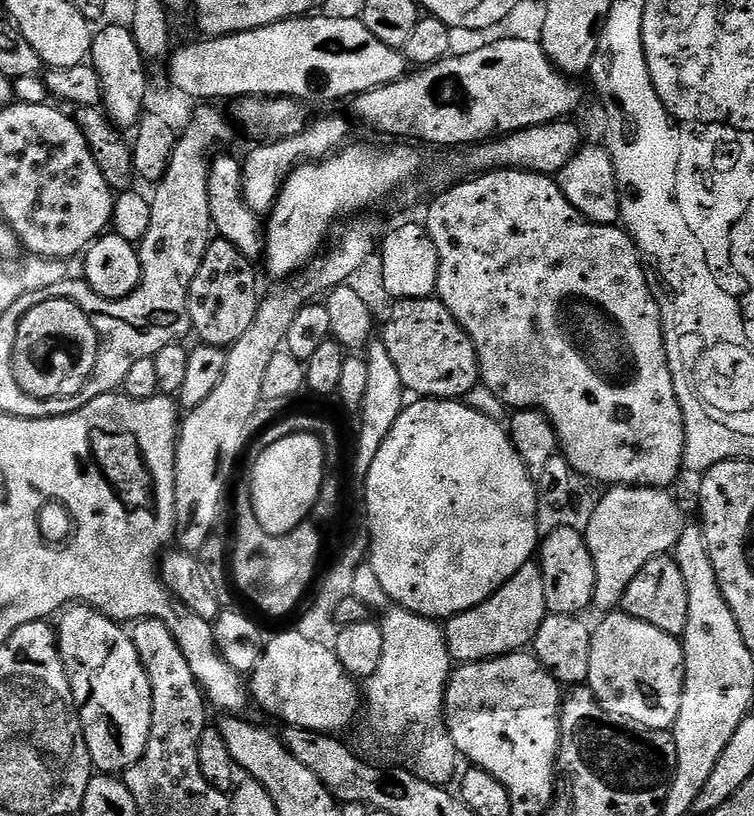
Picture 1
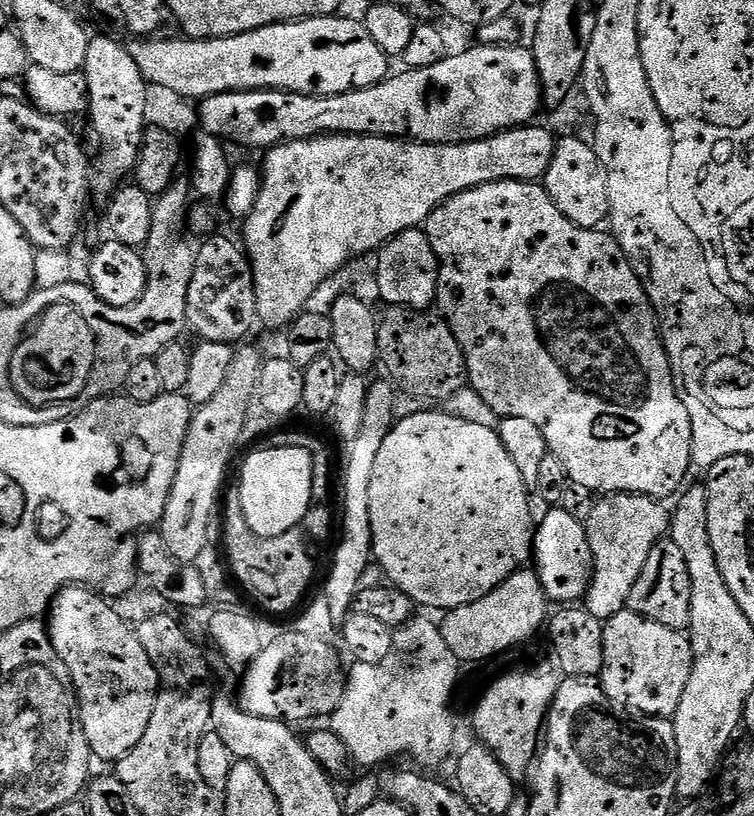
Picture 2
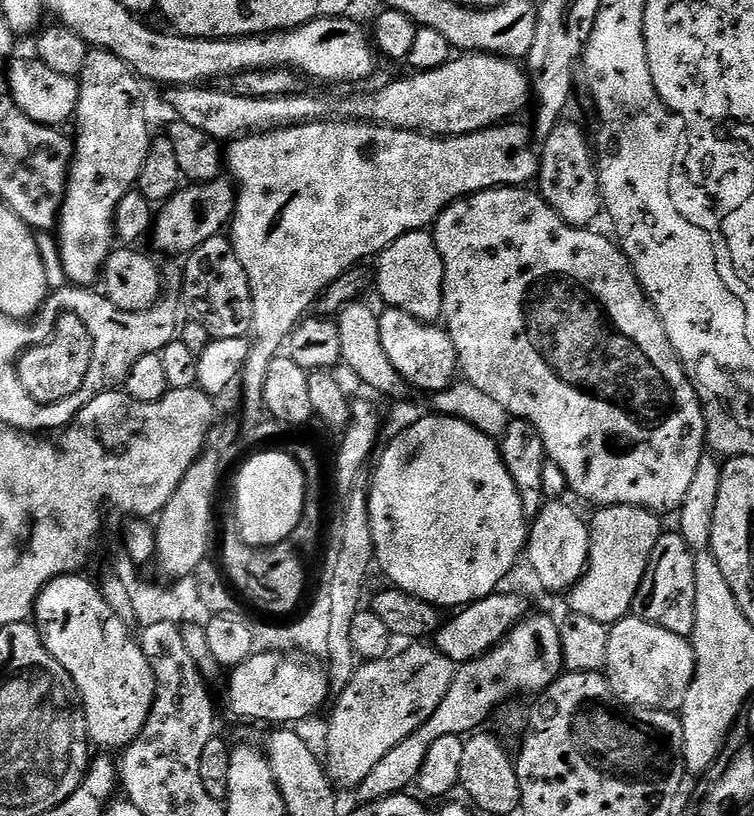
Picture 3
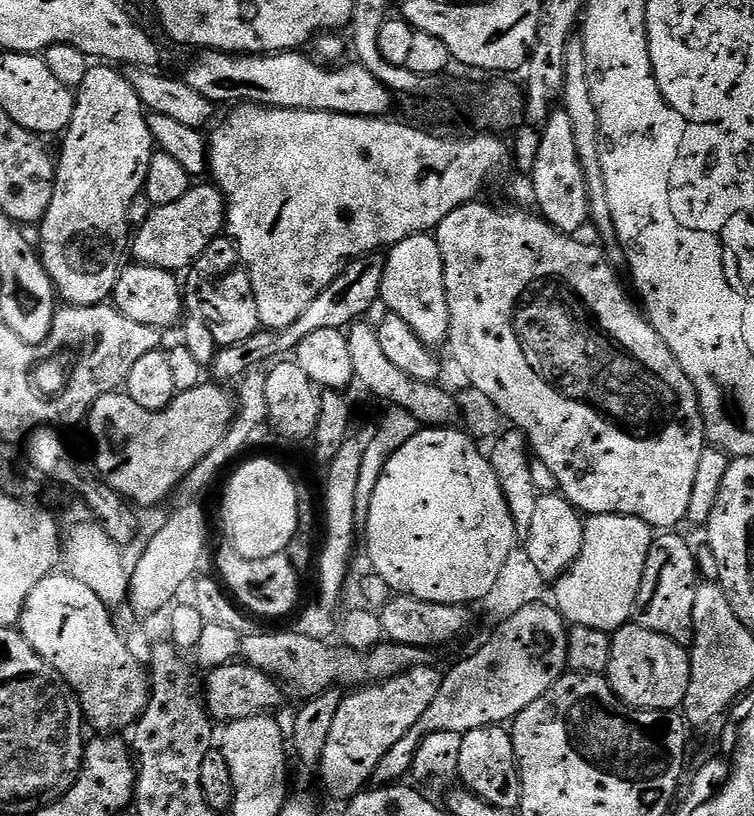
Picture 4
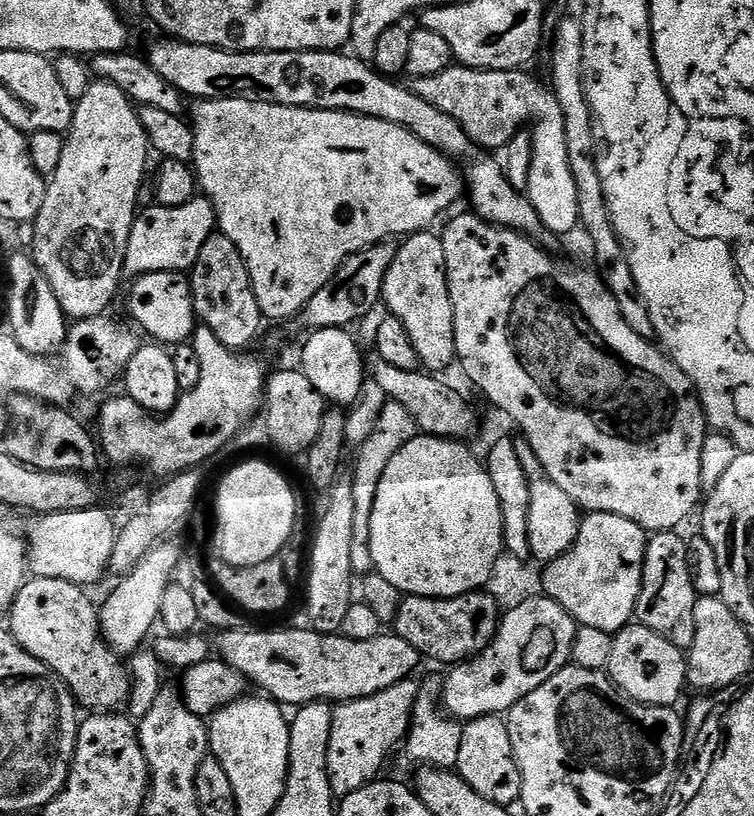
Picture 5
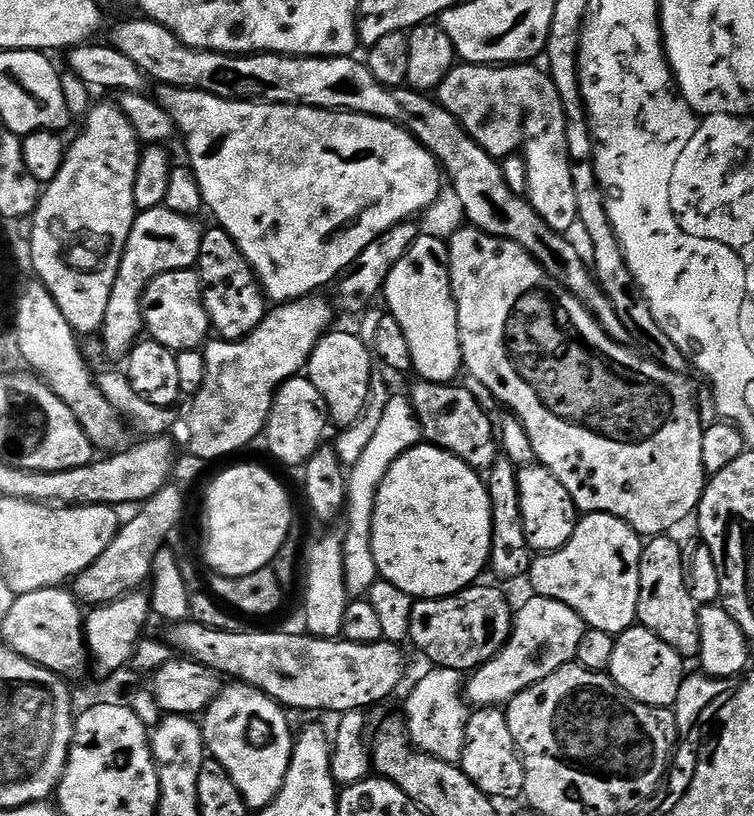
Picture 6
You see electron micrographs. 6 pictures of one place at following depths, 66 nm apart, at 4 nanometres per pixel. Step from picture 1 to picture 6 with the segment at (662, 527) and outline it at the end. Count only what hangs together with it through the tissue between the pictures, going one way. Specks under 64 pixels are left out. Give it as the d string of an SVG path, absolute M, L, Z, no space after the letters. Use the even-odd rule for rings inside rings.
M590 512L576 521L576 529L568 542L553 552L539 553L529 563L526 577L532 583L535 595L554 598L584 619L585 625L594 630L617 637L637 623L638 594L640 593L640 563L645 541L626 522L610 514Z

